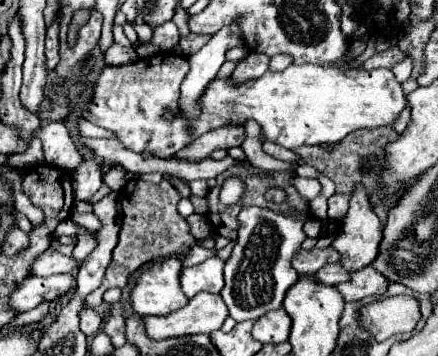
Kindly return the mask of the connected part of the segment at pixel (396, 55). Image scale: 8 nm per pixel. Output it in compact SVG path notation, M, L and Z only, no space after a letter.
M392 46L392 48L388 48L386 52L376 54L376 56L372 56L372 58L368 58L362 66L364 66L366 70L374 70L374 68L378 68L378 66L392 68L392 66L396 66L398 62L402 62L404 58L406 58L406 54L404 54L398 46Z

